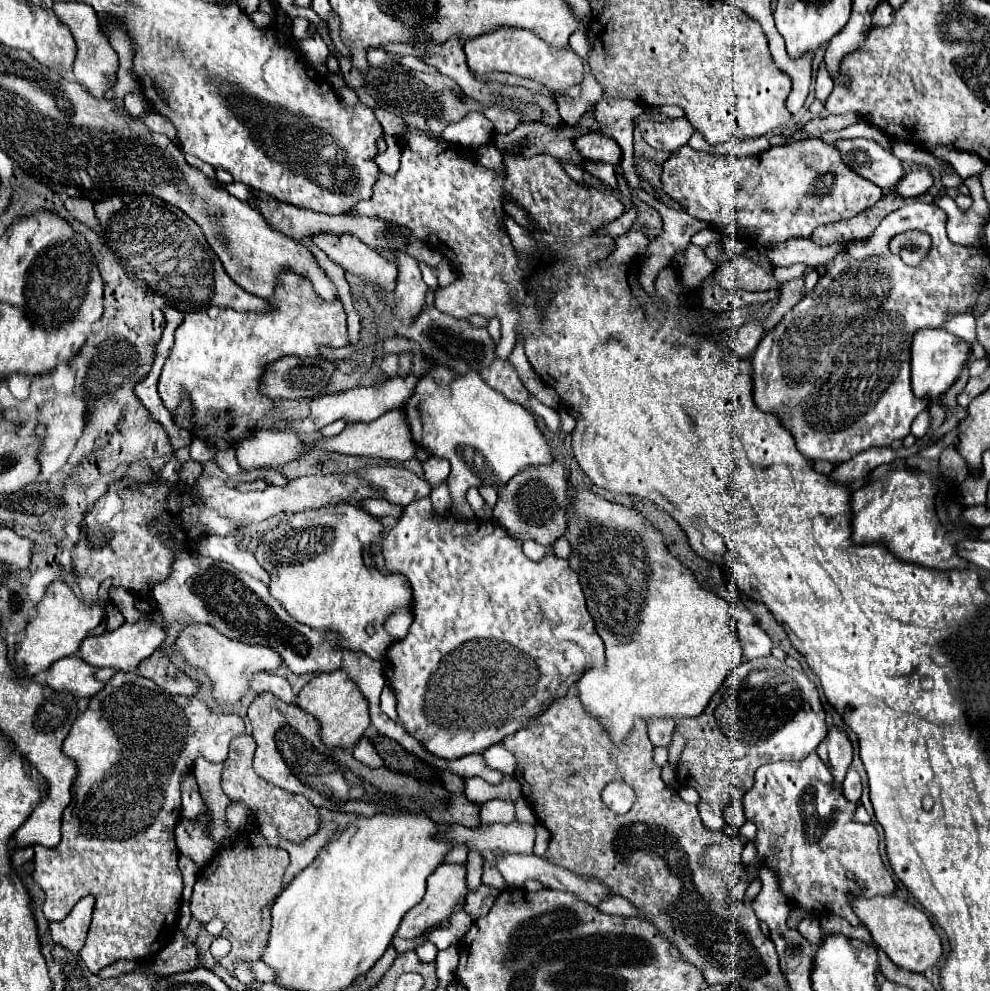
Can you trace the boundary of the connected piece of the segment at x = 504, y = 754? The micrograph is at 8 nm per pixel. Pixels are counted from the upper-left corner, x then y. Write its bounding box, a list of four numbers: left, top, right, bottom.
[483,744,517,776]

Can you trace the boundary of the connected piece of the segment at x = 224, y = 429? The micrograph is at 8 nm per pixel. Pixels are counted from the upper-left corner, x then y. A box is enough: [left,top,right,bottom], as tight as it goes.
[159,274,349,446]

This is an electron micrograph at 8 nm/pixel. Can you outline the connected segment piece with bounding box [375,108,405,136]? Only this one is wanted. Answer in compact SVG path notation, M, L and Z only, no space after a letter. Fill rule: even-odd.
M377 108L377 110L375 110L375 116L377 116L377 120L381 122L385 134L397 134L397 136L399 136L399 134L403 132L403 128L405 128L405 122L403 122L399 116L389 114L387 110Z

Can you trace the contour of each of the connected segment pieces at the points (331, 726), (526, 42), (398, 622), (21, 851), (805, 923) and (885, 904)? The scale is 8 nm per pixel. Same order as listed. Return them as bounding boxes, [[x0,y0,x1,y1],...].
[[297,670,369,748],[465,26,583,94],[385,608,413,640],[12,847,34,867],[797,918,823,948],[847,894,943,972]]

